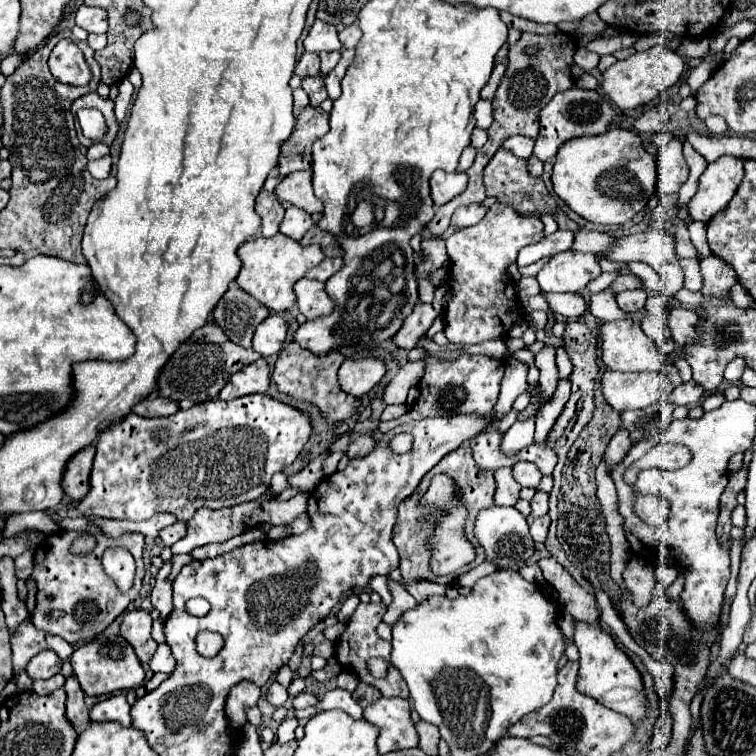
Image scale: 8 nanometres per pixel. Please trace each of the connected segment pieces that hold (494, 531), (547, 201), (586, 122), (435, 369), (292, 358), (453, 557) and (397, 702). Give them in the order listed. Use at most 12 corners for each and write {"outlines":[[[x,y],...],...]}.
{"outlines":[[[516,508],[480,510],[474,536],[486,562],[518,570],[534,554]],[[500,148],[484,168],[488,196],[518,212],[552,214],[578,230],[532,178],[526,160]],[[568,88],[540,110],[534,156],[608,130],[614,110],[592,90]],[[424,358],[418,402],[388,432],[426,416],[492,412],[504,362]],[[290,342],[272,378],[282,394],[320,408],[330,424],[360,400],[338,384],[344,356],[316,358]],[[452,504],[432,536],[436,576],[474,560],[464,504]],[[380,698],[364,720],[380,754],[418,746],[408,700]]]}

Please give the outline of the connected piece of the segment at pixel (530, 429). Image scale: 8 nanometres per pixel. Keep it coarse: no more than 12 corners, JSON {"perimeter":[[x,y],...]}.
{"perimeter":[[536,418],[516,420],[504,434],[502,450],[514,454],[534,442]]}

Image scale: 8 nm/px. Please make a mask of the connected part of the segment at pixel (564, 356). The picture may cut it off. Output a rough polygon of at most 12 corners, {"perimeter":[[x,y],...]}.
{"perimeter":[[564,346],[556,348],[556,366],[562,378],[572,374],[570,356]]}

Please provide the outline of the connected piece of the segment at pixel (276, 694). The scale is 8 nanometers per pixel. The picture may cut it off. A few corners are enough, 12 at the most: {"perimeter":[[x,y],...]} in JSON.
{"perimeter":[[272,682],[266,700],[272,706],[284,706],[288,700],[286,688]]}

